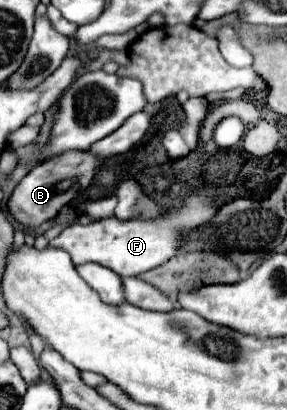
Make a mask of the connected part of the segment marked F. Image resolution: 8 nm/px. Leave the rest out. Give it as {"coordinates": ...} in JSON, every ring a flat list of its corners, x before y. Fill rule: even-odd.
{"coordinates":[[192,194,182,202,182,206,168,208,156,218,130,220,130,222,108,218,100,222,90,222,86,226,72,224,58,238,50,240,50,246,58,246,66,250,72,256,74,266,86,262,98,262,98,264,106,264,118,276,138,276,176,256,186,234,212,222,216,214,218,214,218,206,210,196]]}

